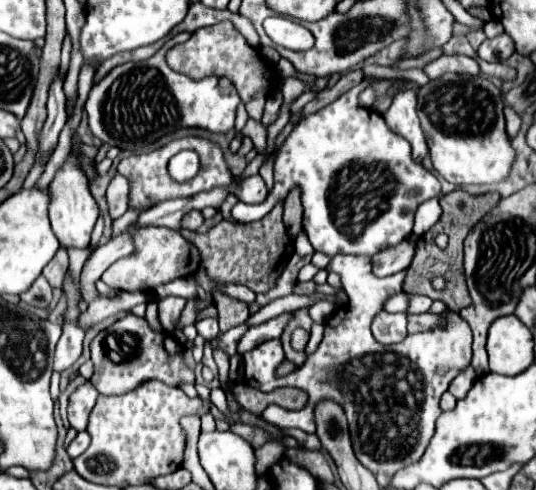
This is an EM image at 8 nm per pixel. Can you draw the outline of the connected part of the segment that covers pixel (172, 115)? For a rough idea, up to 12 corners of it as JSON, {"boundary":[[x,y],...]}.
{"boundary":[[165,54],[125,62],[85,102],[101,142],[137,152],[177,126],[233,128],[229,78]]}

